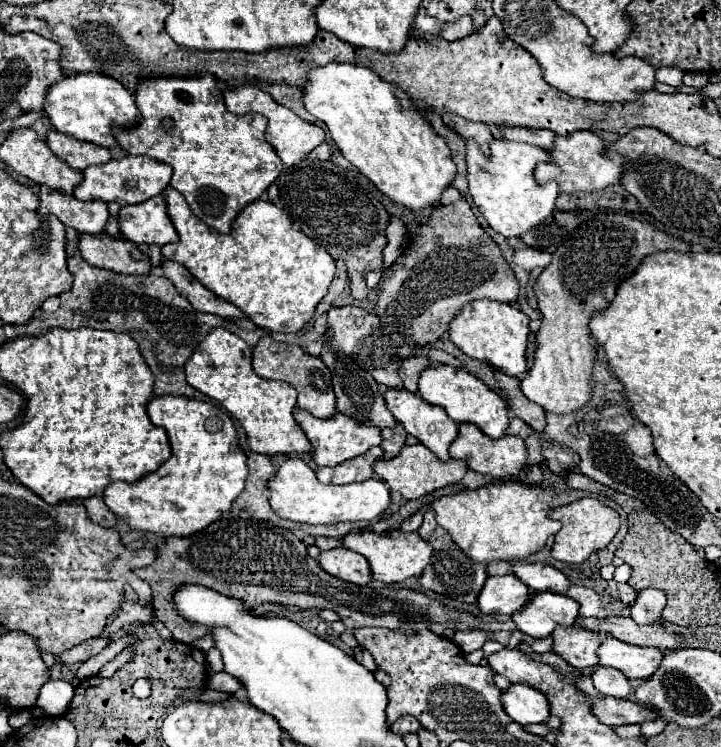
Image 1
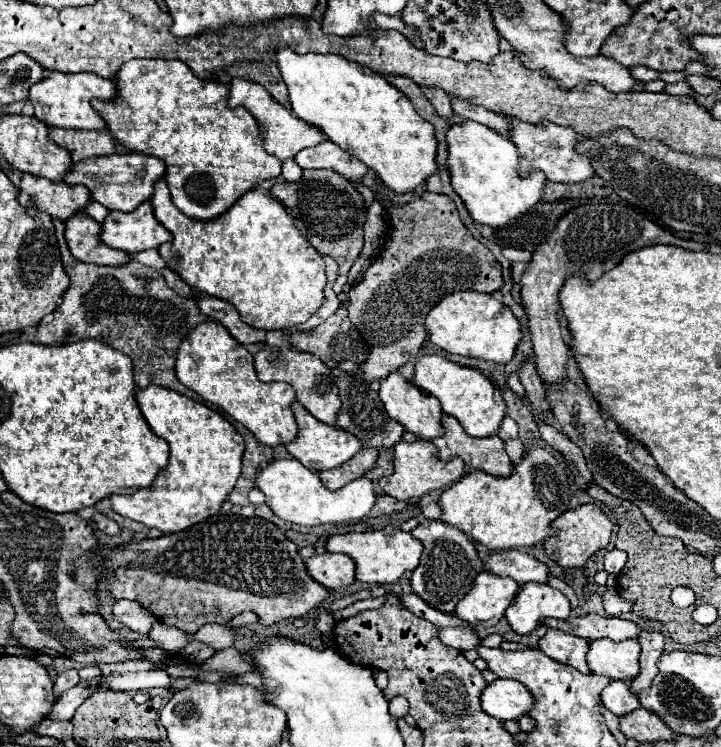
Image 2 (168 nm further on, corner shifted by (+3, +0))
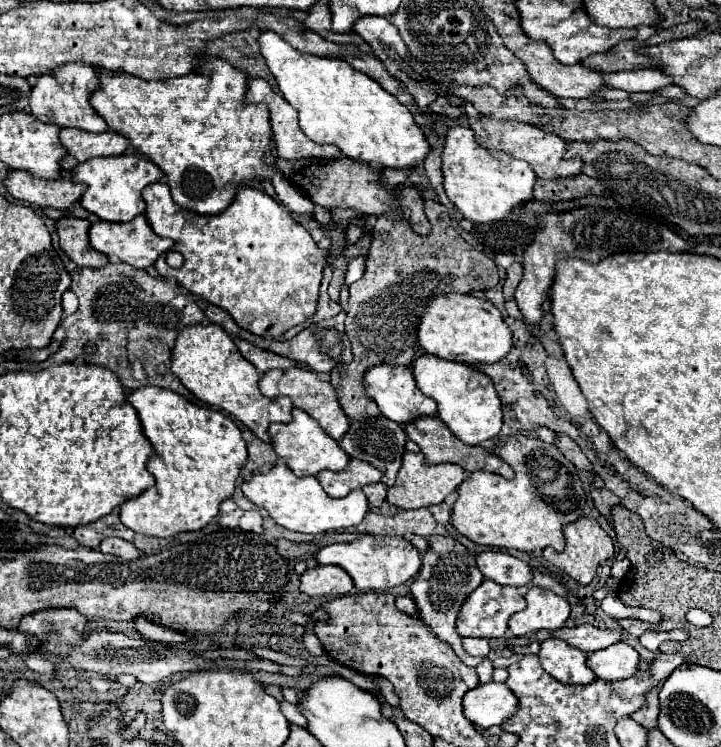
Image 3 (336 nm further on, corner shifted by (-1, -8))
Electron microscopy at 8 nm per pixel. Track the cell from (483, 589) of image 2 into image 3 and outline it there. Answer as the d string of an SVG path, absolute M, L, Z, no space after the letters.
M484 580L478 590L474 590L466 602L460 608L458 620L456 620L456 630L460 636L474 636L474 638L500 638L504 636L508 628L508 618L514 612L520 612L526 608L524 596L518 592L514 586L500 586L492 580Z

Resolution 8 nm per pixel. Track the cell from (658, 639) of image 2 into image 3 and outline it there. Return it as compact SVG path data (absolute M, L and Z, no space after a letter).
M652 688L646 694L646 704L642 708L638 708L632 718L642 724L646 730L656 728L656 718L658 718L658 688Z

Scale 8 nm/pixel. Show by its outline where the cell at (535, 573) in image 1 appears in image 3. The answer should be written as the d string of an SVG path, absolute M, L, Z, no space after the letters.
M482 552L476 558L476 564L484 578L498 582L502 586L522 586L532 582L532 568L506 552Z

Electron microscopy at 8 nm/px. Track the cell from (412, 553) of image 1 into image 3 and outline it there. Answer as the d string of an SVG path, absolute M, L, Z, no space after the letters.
M374 534L360 536L354 542L324 546L316 554L316 562L318 564L334 564L334 566L344 568L360 592L386 590L386 588L400 586L406 580L414 578L420 570L420 564L422 564L418 548L412 546L406 538L402 538L402 536L374 536Z

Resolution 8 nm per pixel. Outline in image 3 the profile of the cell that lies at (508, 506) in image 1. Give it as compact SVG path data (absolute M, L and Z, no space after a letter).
M526 434L508 436L506 442L492 452L512 466L514 478L506 480L490 472L470 474L460 484L458 500L452 508L454 528L482 546L516 548L522 552L552 546L556 552L562 552L562 526L578 520L586 504L574 464L570 464L554 444L544 444L542 440Z

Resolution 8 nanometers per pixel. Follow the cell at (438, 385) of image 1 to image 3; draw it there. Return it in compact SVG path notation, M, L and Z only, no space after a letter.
M430 354L420 356L412 364L412 372L416 378L416 386L422 390L422 394L430 396L438 404L438 418L444 420L444 424L454 432L456 438L460 438L464 444L480 444L484 440L494 438L500 432L502 426L502 404L494 390L494 386L480 386L474 382L492 382L482 372L474 370L468 364L442 360Z

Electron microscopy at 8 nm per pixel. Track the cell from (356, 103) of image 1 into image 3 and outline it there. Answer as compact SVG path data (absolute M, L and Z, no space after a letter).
M276 32L260 34L260 52L278 80L282 96L298 110L302 132L318 144L334 144L344 156L372 168L412 170L430 154L430 144L410 110L376 80L352 68L346 60L302 54Z

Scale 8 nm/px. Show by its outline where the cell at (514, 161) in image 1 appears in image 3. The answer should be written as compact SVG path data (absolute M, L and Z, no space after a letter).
M454 126L448 130L442 152L442 172L446 196L464 214L464 218L474 224L500 222L518 206L534 198L536 174L530 164L484 148L476 142L474 130L470 126Z

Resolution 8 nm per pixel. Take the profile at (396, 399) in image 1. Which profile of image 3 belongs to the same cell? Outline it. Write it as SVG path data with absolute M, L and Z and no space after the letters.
M390 364L374 366L366 372L364 384L368 386L368 396L378 404L380 412L386 418L390 418L390 420L394 420L402 426L408 424L408 422L414 422L420 416L436 416L438 414L438 408L436 408L434 400L430 400L428 396L424 396L416 388L410 368L400 368L400 366L390 366Z

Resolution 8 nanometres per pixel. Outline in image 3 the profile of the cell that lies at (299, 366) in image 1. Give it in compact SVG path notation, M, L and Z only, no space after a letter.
M298 366L298 368L290 368L290 370L270 370L262 376L258 386L260 386L262 394L268 398L276 398L276 396L292 398L294 406L308 412L334 440L340 440L346 434L350 420L342 412L342 406L338 404L338 394L334 392L334 386L320 380L314 370L310 370L306 366Z

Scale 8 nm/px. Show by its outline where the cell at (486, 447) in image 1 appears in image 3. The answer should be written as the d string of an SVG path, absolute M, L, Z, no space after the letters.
M422 416L410 424L404 426L406 430L406 436L410 440L414 440L420 450L424 452L426 456L426 464L444 464L444 462L452 462L452 464L460 464L464 470L468 472L476 472L476 470L488 470L488 472L494 472L494 474L500 474L502 478L508 478L512 480L514 478L514 470L500 458L496 456L494 452L490 450L484 450L482 446L468 446L464 444L462 440L458 440L450 428L446 428L446 424L438 418L438 416Z

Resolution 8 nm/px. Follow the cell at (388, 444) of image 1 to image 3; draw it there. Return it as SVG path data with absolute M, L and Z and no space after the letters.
M382 482L366 484L366 486L362 486L362 492L366 494L366 498L370 502L370 508L378 508L386 498L386 486Z

